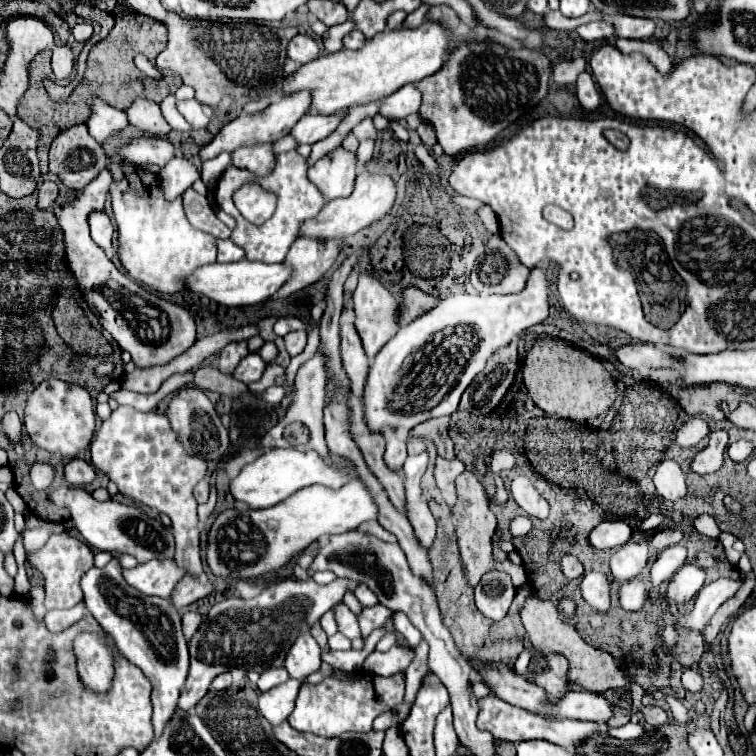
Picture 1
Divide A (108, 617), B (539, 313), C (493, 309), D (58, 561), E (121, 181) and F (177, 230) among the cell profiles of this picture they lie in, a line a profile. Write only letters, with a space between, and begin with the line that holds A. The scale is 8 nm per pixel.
A
B C
D
E F

